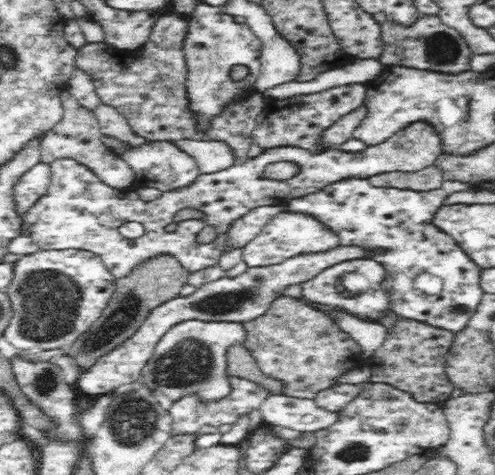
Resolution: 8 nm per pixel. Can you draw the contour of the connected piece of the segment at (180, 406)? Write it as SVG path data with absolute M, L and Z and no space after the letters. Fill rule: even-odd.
M227 375L226 381L230 385L231 392L223 398L206 400L200 393L189 393L187 396L181 397L180 401L173 402L172 407L168 410L169 416L173 420L173 436L196 435L204 425L220 427L223 424L229 424L233 426L242 416L257 410L259 405L270 395L262 386L238 376Z

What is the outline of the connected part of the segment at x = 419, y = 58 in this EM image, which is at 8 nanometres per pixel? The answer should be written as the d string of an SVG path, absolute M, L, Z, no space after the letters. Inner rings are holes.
M423 12L410 24L402 24L387 19L381 24L383 41L386 45L385 57L380 60L384 66L400 66L417 71L432 71L457 75L472 71L470 61L474 57L469 44L458 30L446 26L438 14Z

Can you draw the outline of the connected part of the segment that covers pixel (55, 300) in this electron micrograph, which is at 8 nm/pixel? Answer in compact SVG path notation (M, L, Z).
M68 249L43 251L24 255L12 264L12 280L7 286L6 297L10 299L12 316L2 336L18 350L66 349L81 334L84 334L102 316L108 301L115 291L115 278L102 259L90 251Z

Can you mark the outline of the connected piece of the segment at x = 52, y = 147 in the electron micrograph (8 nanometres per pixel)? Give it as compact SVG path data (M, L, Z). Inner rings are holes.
M68 91L62 94L62 101L64 109L62 120L45 134L41 161L51 163L58 159L77 160L88 167L104 184L126 190L135 181L136 174L120 155L114 154L102 144L100 136L103 132L100 130L100 123L95 114L80 106Z

